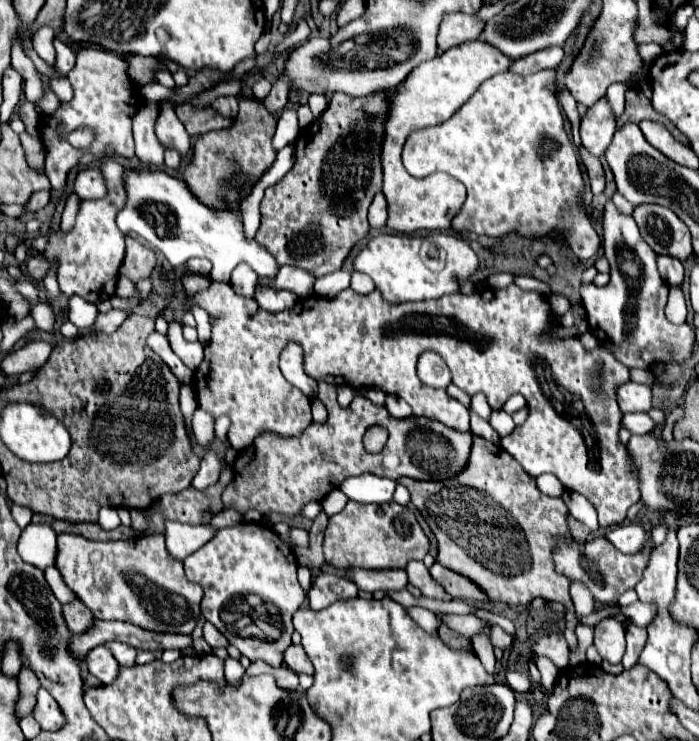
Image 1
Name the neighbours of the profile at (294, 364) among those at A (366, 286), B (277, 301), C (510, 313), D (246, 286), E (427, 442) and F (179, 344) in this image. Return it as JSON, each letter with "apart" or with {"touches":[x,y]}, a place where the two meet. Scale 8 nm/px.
{"A":"apart","B":"apart","C":{"touches":[303,369]},"D":"apart","E":{"touches":[317,389]},"F":"apart"}

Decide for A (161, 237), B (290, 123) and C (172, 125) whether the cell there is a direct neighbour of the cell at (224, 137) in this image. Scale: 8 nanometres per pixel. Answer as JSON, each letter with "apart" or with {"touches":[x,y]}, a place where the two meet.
{"A":{"touches":[203,202]},"B":{"touches":[272,136]},"C":{"touches":[192,150]}}

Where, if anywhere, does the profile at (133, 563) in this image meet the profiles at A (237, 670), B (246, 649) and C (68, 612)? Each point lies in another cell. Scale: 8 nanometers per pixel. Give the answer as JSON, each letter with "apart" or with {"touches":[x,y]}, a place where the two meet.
{"A":"apart","B":{"touches":[194,582]},"C":{"touches":[85,606]}}

